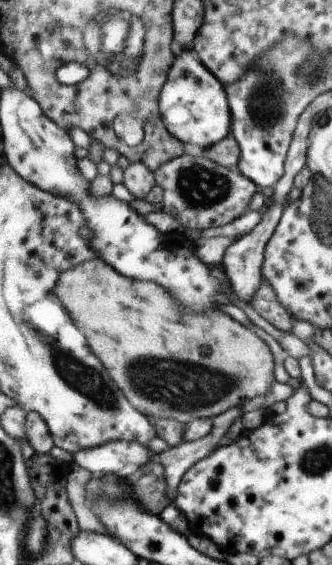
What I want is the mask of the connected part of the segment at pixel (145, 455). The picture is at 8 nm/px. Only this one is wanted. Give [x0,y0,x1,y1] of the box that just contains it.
[72,441,153,477]

